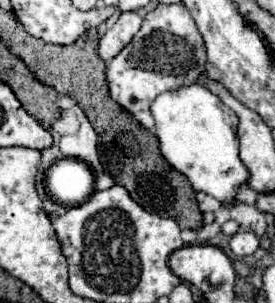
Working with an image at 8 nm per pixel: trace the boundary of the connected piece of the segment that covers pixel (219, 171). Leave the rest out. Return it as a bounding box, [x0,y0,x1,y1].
[151,84,249,202]

